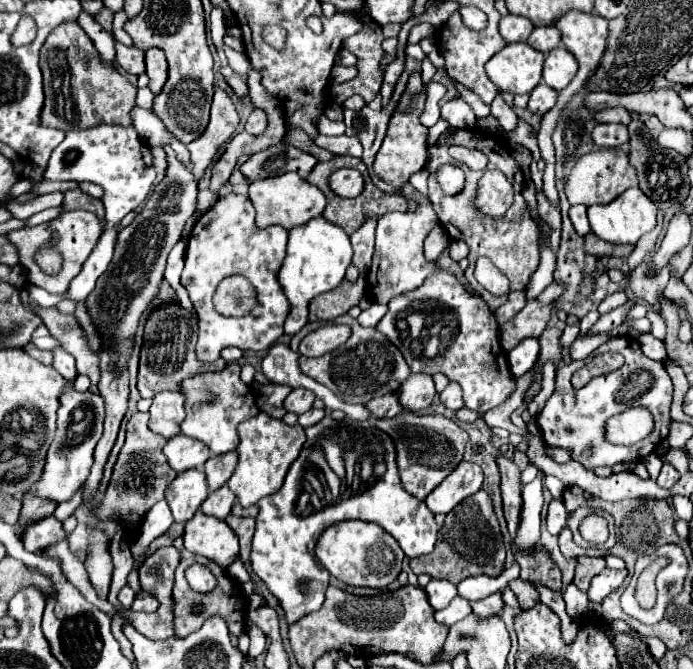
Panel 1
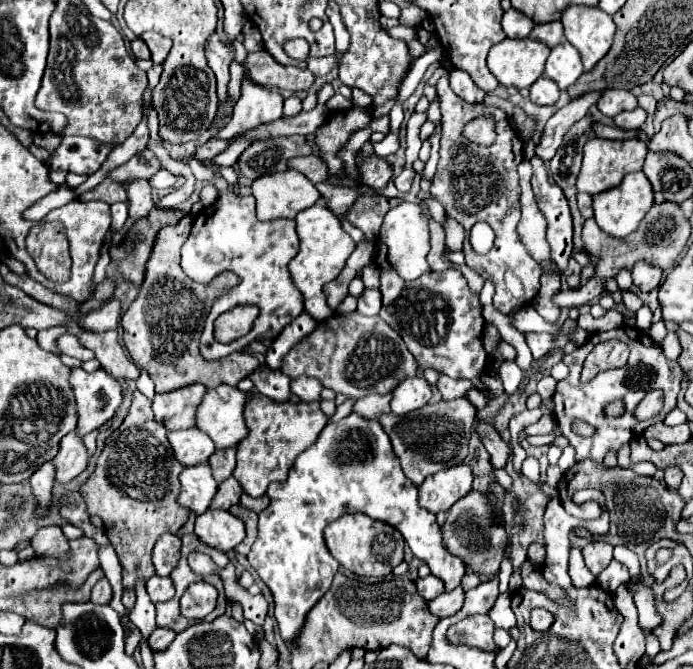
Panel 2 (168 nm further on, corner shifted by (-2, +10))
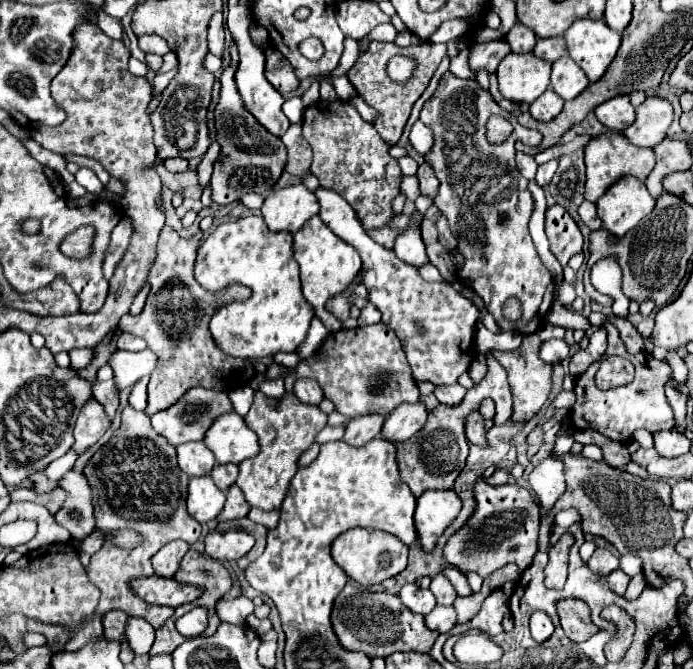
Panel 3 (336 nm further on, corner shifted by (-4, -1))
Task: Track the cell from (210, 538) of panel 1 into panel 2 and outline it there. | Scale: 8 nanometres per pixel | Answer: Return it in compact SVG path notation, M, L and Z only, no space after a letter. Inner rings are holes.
M207 509L195 521L195 535L209 547L229 553L243 541L245 525L229 511Z

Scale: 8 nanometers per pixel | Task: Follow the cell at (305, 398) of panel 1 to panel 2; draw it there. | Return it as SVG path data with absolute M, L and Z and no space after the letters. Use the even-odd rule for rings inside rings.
M297 377L291 381L291 393L295 393L305 403L319 401L321 389L323 389L321 381L317 381L313 377Z

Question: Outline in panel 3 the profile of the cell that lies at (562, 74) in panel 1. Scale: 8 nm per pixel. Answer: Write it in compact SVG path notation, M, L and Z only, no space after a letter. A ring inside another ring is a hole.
M569 56L559 58L553 62L553 72L551 72L551 88L557 92L563 100L573 100L579 96L585 88L589 86L589 80L585 72L575 64Z

